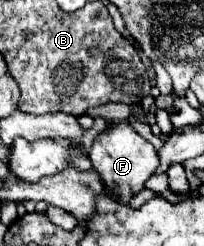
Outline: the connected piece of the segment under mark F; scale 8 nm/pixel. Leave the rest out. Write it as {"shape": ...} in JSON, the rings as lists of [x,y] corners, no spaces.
{"shape":[[[127,120],[113,124],[113,130],[109,130],[109,134],[99,134],[95,138],[93,148],[89,152],[89,160],[91,160],[93,168],[95,168],[95,172],[99,174],[99,178],[103,180],[105,188],[111,192],[111,196],[119,204],[129,204],[129,200],[145,188],[145,182],[159,168],[157,150],[153,148],[153,144],[149,140],[139,136],[129,126]]]}

